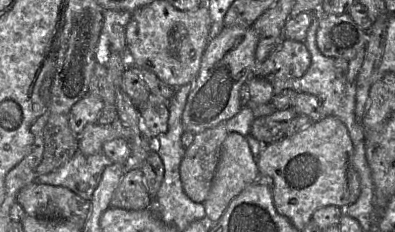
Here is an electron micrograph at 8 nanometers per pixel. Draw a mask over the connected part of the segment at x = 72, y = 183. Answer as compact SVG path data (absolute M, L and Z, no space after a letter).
M78 149L68 162L48 174L39 176L37 182L63 186L80 197L91 200L104 169L112 163L103 152L86 156Z

